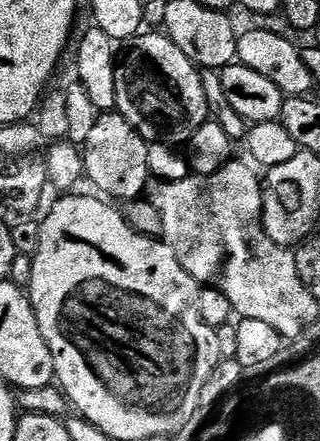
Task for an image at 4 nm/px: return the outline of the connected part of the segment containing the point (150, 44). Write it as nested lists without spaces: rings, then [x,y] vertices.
[[[156,30],[145,31],[123,45],[116,61],[116,111],[124,116],[126,122],[130,122],[130,126],[134,126],[134,130],[138,130],[138,134],[142,134],[142,138],[149,144],[187,145],[196,131],[210,119],[201,73],[196,63],[186,58],[186,54],[178,50],[178,46],[167,34]]]

